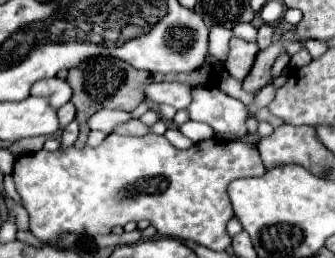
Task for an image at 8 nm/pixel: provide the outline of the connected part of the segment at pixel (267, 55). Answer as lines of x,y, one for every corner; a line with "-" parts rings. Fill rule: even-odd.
282,42
272,44
270,48
262,50
262,52
256,56
256,62
254,62
248,78
242,82
242,88
244,88
246,92
256,94
256,92
260,92
264,86
268,86
268,84
274,80
272,74
270,74
270,68
272,68
274,60
282,54
282,50
284,50
282,46
284,46

